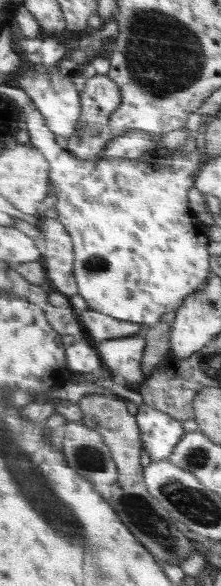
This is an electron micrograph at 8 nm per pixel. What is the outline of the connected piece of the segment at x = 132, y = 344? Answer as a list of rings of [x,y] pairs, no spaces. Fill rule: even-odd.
[[[144,334],[106,340],[94,346],[104,367],[124,378],[128,385],[137,388],[146,379],[141,365],[147,346]]]

